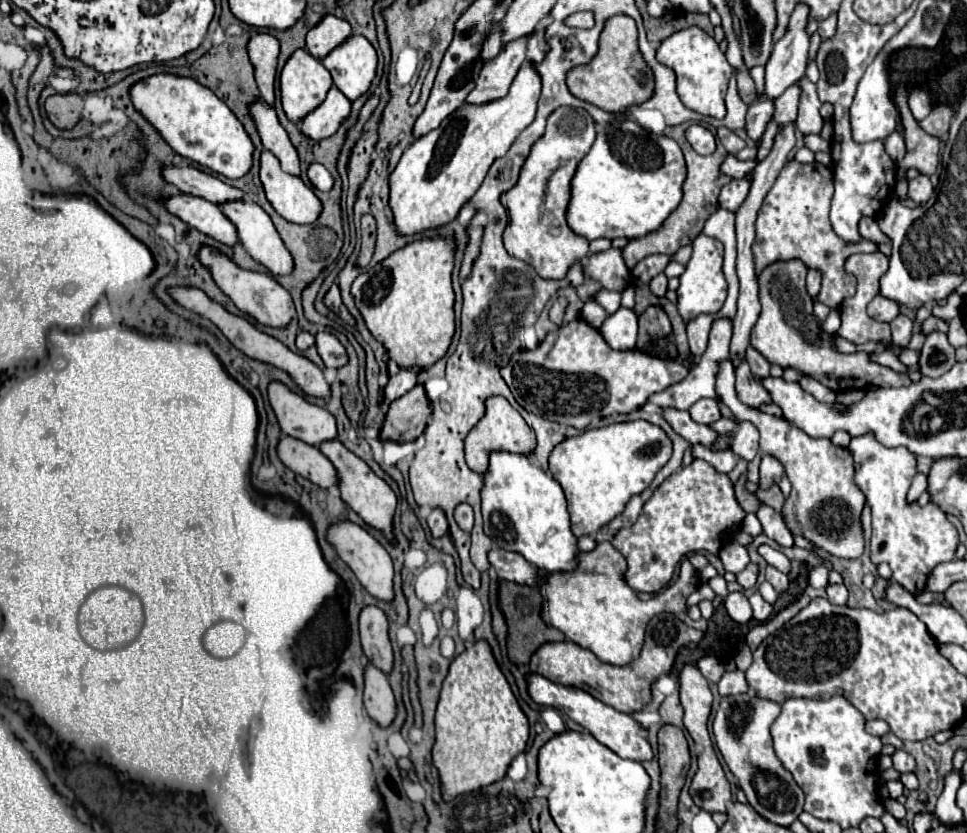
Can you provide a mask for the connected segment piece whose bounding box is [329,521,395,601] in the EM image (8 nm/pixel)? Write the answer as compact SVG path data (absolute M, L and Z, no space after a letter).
M343 521L329 529L329 543L337 549L339 557L351 567L351 571L355 573L355 577L359 579L359 583L365 587L367 593L371 593L373 597L377 597L381 601L393 601L393 597L395 597L393 563L391 563L389 553L383 549L383 545L373 535L369 535L365 529L361 529L359 525L355 525L351 521Z

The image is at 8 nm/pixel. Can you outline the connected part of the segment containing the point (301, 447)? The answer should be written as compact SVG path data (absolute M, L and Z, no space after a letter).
M283 435L277 447L277 453L279 453L279 459L293 473L309 479L311 483L323 489L331 489L339 481L333 463L317 447L311 447L307 443L301 443L299 439Z

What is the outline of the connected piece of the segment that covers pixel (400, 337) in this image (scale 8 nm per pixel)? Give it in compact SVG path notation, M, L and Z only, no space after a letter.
M449 237L407 243L401 247L401 251L391 253L385 261L361 273L351 287L369 331L385 345L389 359L397 361L399 367L411 367L401 369L389 379L389 385L385 387L385 397L389 401L395 401L417 385L419 373L415 367L431 367L447 353L451 345L455 335L455 293L451 283L455 249L457 245Z

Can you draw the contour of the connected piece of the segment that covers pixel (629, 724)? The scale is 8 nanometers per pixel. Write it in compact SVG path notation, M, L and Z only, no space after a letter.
M531 675L529 677L529 695L533 697L535 703L539 703L543 707L553 707L561 715L567 715L569 719L573 719L575 723L585 727L599 743L613 749L619 757L633 759L633 761L639 761L639 763L653 759L653 751L651 751L651 745L647 741L647 731L631 715L619 713L617 709L597 701L589 693L585 693L585 691L581 691L577 687L557 685L557 683L553 683L553 681L549 681L549 679L541 677L541 675Z

